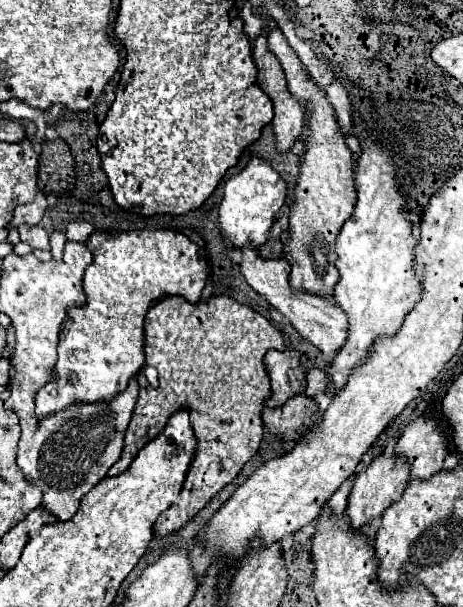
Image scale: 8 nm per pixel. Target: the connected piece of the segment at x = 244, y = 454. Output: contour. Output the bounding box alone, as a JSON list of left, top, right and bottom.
[108,295,286,537]

